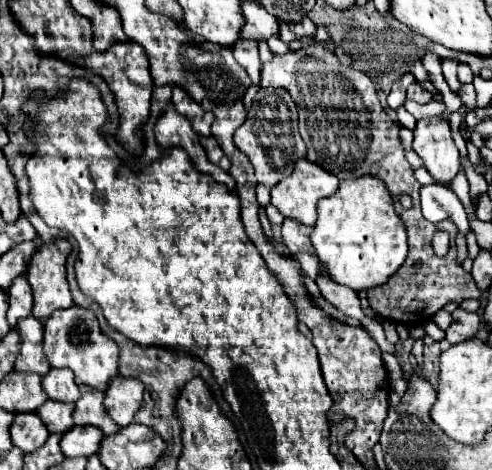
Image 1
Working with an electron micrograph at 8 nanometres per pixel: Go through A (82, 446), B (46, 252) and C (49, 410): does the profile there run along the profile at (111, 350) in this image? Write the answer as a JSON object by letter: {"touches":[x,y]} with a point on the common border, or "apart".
{"A":"apart","B":{"touches":[56,310]},"C":"apart"}

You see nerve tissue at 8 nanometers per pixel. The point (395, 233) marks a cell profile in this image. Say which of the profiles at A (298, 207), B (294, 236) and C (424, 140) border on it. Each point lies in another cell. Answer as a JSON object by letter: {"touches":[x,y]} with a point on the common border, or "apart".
{"A":{"touches":[323,197]},"B":{"touches":[313,247]},"C":"apart"}

